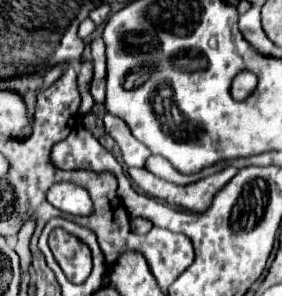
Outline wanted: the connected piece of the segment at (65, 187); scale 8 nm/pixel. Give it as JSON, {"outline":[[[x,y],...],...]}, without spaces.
{"outline":[[[54,184],[48,190],[48,200],[52,202],[54,208],[74,214],[74,216],[90,216],[92,214],[92,198],[82,186],[74,184]]]}

